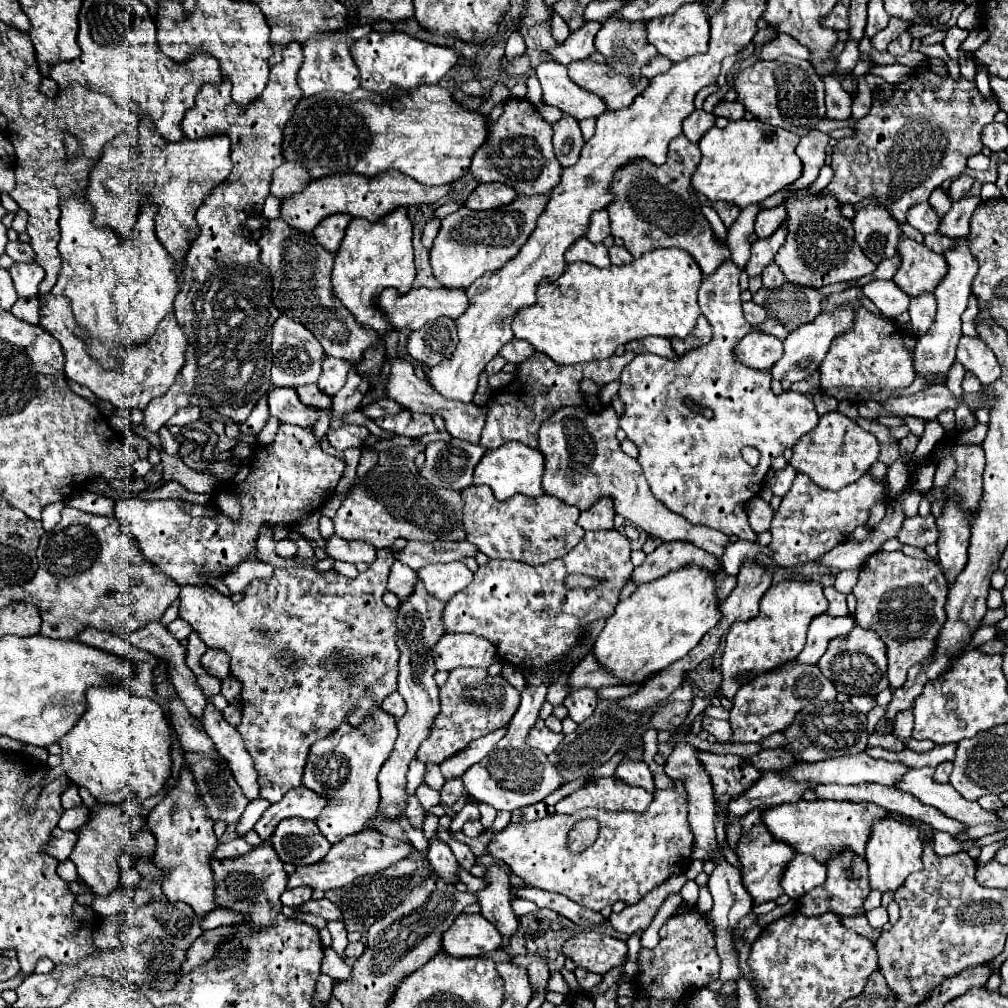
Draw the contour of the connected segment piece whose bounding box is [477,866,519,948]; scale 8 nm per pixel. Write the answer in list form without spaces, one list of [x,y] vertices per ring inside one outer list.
[[[491,866],[489,874],[485,876],[489,886],[485,890],[477,892],[479,904],[481,904],[481,914],[493,926],[497,926],[497,930],[501,930],[501,936],[505,938],[501,948],[507,948],[509,940],[513,938],[513,934],[517,932],[517,926],[519,926],[519,920],[511,908],[511,896],[509,896],[511,884],[509,884],[507,872],[509,872],[509,868]]]

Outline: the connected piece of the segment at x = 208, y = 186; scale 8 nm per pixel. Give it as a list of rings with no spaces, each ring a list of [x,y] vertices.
[[[143,118],[139,122],[139,134],[141,134],[139,136],[139,156],[135,156],[135,152],[127,144],[127,140],[121,140],[121,138],[115,138],[115,140],[111,140],[111,142],[107,142],[103,146],[103,152],[101,152],[99,160],[95,162],[95,166],[91,170],[91,180],[89,180],[89,188],[87,188],[87,194],[93,196],[93,198],[89,198],[89,204],[93,208],[93,224],[111,228],[121,238],[127,239],[136,223],[136,214],[138,214],[136,210],[139,210],[141,196],[145,192],[147,200],[151,204],[159,206],[159,214],[155,218],[155,234],[157,234],[159,242],[167,248],[167,252],[177,262],[181,262],[185,258],[191,242],[199,234],[199,226],[195,222],[197,208],[205,200],[205,194],[209,194],[209,190],[213,190],[213,186],[219,186],[221,182],[225,182],[225,178],[229,178],[229,170],[231,170],[229,140],[227,140],[227,136],[217,136],[217,138],[215,136],[207,136],[207,138],[199,138],[199,140],[183,138],[179,142],[167,144],[155,132],[153,122],[147,120],[147,118]]]

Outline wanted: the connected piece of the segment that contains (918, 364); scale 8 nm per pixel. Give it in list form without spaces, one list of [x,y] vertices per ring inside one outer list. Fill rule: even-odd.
[[[955,238],[955,242],[957,242],[957,246],[943,254],[949,264],[949,272],[943,278],[943,282],[935,288],[935,298],[937,298],[935,322],[925,336],[917,338],[915,370],[919,374],[929,374],[929,376],[947,374],[951,364],[955,362],[955,348],[961,338],[961,314],[967,308],[967,300],[971,296],[971,284],[979,270],[979,262],[977,262],[977,258],[973,258],[973,254],[969,250],[969,238]]]

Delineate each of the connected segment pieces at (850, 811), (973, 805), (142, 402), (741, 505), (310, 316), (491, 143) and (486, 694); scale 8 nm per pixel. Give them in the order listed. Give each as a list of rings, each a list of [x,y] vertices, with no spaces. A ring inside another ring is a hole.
[[[799,800],[795,804],[779,804],[775,808],[769,808],[763,812],[765,826],[773,832],[777,840],[787,842],[793,846],[799,854],[809,854],[819,862],[827,862],[833,854],[841,850],[853,850],[857,856],[865,856],[865,846],[871,834],[871,824],[877,818],[897,818],[895,814],[889,814],[877,804],[869,802],[837,802],[837,800]]]
[[[927,766],[919,770],[909,770],[897,784],[897,788],[911,792],[923,804],[937,806],[941,812],[949,814],[949,818],[955,818],[967,826],[977,826],[983,822],[1001,824],[995,812],[983,810],[977,802],[961,798],[961,794],[957,794],[957,790],[951,784],[937,784],[933,780],[934,773],[935,768]]]
[[[47,294],[47,298],[41,298],[41,328],[53,334],[59,344],[63,346],[65,354],[65,374],[67,378],[79,382],[81,386],[87,386],[97,398],[109,400],[117,408],[139,408],[145,410],[145,406],[157,398],[163,396],[169,386],[175,382],[179,370],[185,364],[185,348],[187,348],[187,338],[181,326],[175,320],[175,314],[169,314],[157,328],[157,332],[151,336],[151,340],[143,346],[131,348],[131,350],[119,350],[117,356],[121,358],[123,366],[121,370],[103,370],[101,364],[89,356],[87,344],[81,336],[77,336],[73,331],[75,319],[70,311],[71,307],[65,298],[55,298],[53,294]]]
[[[725,262],[715,270],[715,274],[707,276],[699,288],[701,312],[713,326],[713,338],[709,344],[697,350],[689,350],[677,360],[661,358],[655,354],[639,354],[625,366],[621,372],[619,388],[619,398],[625,402],[625,414],[619,420],[619,428],[623,428],[627,438],[639,448],[637,462],[643,468],[653,496],[671,512],[687,518],[691,524],[705,524],[727,536],[757,542],[757,534],[747,522],[745,504],[761,490],[761,482],[771,468],[771,460],[781,456],[787,448],[793,448],[803,434],[811,432],[817,426],[819,416],[809,396],[791,390],[775,396],[769,386],[769,372],[747,368],[735,360],[733,348],[745,334],[753,330],[741,310],[739,274],[741,270],[733,262]],[[687,400],[691,400],[697,408],[711,408],[715,416],[707,420],[699,410],[687,406]],[[745,446],[759,450],[761,462],[757,468],[751,468],[743,460],[741,448]]]
[[[269,220],[265,228],[261,228],[263,236],[259,240],[261,246],[261,262],[269,268],[273,278],[273,302],[281,314],[301,322],[307,330],[311,330],[327,356],[340,358],[355,363],[361,359],[365,348],[377,342],[377,334],[373,330],[361,328],[353,314],[341,304],[341,300],[333,294],[331,286],[331,270],[335,254],[325,250],[315,238],[313,232],[305,234],[301,230],[291,228],[283,220]]]
[[[507,100],[505,112],[491,126],[491,136],[481,150],[473,156],[471,174],[477,182],[503,182],[517,194],[535,196],[549,194],[561,180],[561,164],[553,154],[551,124],[547,124],[535,106],[527,100]]]
[[[455,668],[441,686],[441,714],[437,716],[431,736],[421,744],[417,758],[423,764],[441,764],[459,754],[469,742],[503,728],[511,722],[519,706],[519,690],[503,676],[489,676],[485,668]]]

